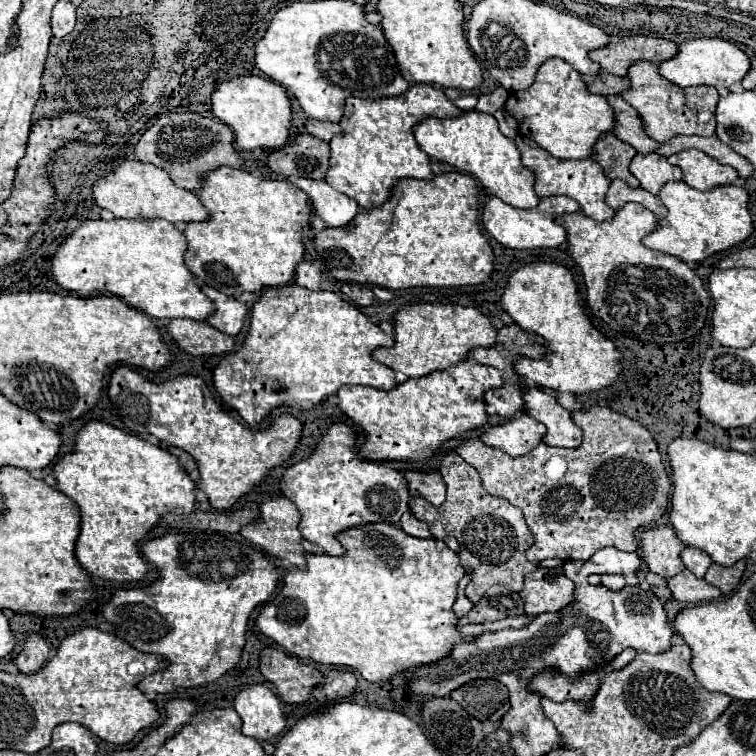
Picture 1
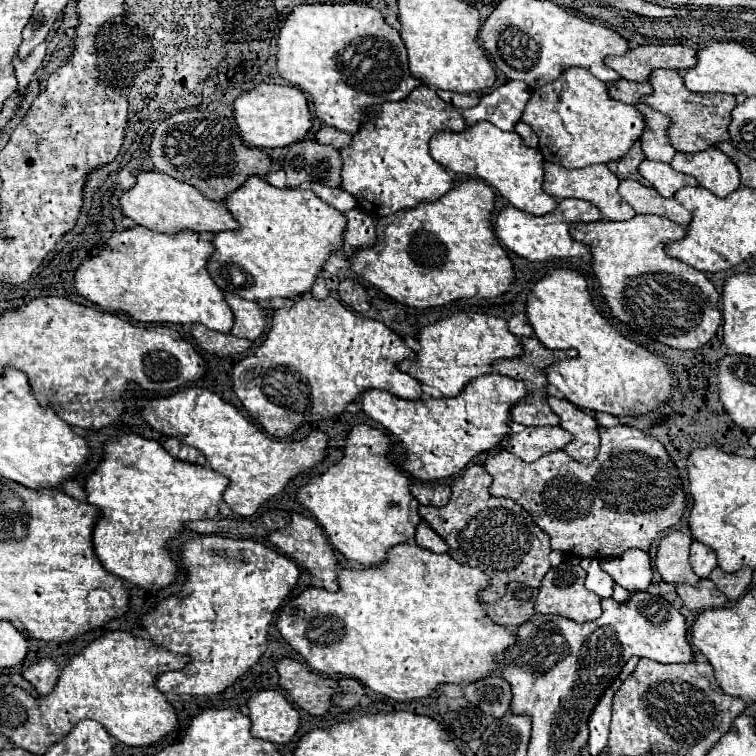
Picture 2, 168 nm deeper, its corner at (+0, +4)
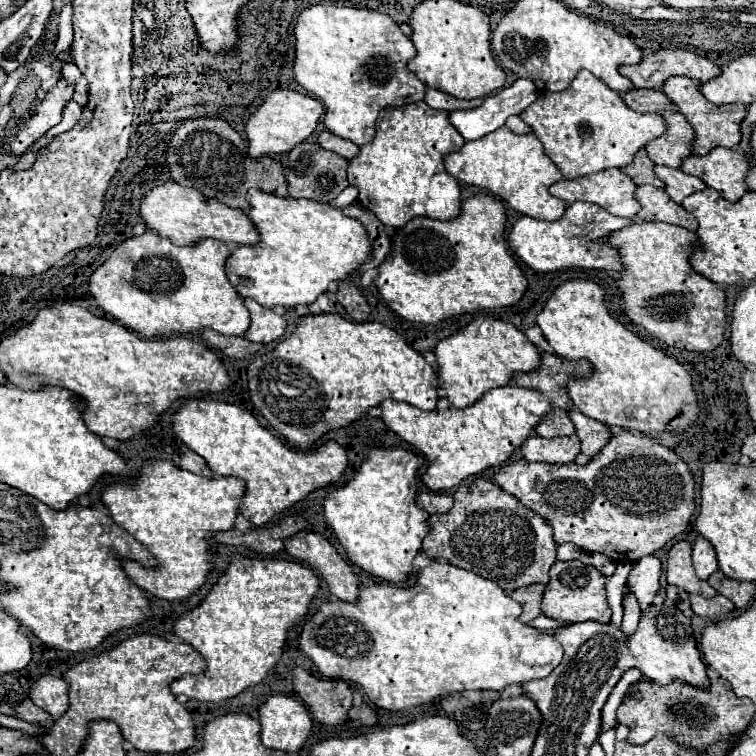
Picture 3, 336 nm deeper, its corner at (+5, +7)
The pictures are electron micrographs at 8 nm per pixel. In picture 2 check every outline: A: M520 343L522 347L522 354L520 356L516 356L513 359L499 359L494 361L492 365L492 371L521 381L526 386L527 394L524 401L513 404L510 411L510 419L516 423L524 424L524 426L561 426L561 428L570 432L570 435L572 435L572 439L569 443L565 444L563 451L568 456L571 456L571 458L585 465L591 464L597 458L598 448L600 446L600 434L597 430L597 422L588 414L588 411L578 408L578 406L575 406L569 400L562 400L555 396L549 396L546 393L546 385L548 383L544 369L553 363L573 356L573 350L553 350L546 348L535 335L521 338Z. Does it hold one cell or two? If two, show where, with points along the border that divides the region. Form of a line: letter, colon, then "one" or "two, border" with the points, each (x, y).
A: two, border (548, 395), (546, 402), (557, 417), (558, 424)

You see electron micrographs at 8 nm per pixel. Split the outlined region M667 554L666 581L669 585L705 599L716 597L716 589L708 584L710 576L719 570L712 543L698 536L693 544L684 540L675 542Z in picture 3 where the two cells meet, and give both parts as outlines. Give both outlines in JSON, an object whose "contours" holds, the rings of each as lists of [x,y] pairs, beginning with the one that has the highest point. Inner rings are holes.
{"contours":[[[[698,536],[693,543],[693,564],[698,578],[708,580],[715,571],[719,570],[718,558],[712,543]]],[[[688,541],[675,542],[667,553],[666,581],[669,585],[681,587],[688,594],[696,594],[705,599],[716,597],[716,589],[708,584],[708,580],[698,578],[693,559],[693,544]]]]}

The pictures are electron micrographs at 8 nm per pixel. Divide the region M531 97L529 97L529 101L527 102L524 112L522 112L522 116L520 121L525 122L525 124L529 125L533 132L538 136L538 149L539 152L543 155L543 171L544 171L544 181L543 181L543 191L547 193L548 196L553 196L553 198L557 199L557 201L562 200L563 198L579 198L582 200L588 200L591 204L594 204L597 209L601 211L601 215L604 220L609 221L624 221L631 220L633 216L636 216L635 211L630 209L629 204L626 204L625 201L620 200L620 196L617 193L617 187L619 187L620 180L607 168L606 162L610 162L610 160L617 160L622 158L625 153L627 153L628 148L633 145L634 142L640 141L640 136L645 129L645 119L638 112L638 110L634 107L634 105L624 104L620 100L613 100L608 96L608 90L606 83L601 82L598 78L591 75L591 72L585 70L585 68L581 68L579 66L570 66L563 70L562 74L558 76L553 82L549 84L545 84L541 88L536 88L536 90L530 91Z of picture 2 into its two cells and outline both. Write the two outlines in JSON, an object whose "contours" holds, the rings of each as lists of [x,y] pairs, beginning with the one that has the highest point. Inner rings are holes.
{"contours":[[[[579,66],[566,68],[553,82],[531,90],[530,94],[520,121],[529,125],[537,134],[538,149],[544,161],[561,164],[565,168],[584,168],[590,164],[606,164],[610,160],[622,158],[634,142],[640,141],[645,129],[645,119],[634,105],[610,98],[606,83]]],[[[543,161],[544,181],[543,191],[548,196],[553,196],[557,201],[563,198],[579,198],[588,200],[601,211],[604,220],[609,221],[624,221],[631,220],[636,216],[635,211],[630,209],[629,204],[620,200],[617,193],[620,180],[607,168],[606,164],[590,164],[584,168],[565,168],[561,164]]]]}

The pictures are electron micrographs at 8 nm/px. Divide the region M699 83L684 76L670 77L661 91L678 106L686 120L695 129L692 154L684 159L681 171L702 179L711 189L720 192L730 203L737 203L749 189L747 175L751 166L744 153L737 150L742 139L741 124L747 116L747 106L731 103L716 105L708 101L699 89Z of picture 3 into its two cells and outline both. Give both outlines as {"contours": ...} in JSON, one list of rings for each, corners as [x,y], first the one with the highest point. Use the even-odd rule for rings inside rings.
{"contours":[[[[684,76],[670,77],[661,91],[669,100],[678,106],[679,113],[682,113],[686,120],[695,129],[695,140],[692,145],[692,154],[708,155],[712,149],[727,147],[737,148],[742,139],[741,124],[747,116],[747,106],[731,103],[728,105],[716,105],[708,101],[707,97],[699,89],[699,83]]],[[[720,147],[704,156],[690,154],[684,159],[681,171],[695,175],[730,203],[737,203],[749,191],[747,175],[750,168],[740,150]]]]}

